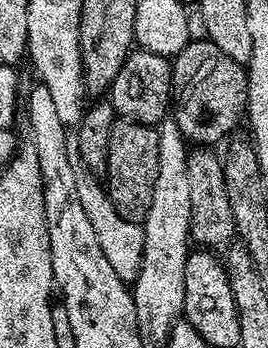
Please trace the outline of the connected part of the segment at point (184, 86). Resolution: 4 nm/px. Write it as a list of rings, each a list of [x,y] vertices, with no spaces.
[[[207,39],[189,40],[182,51],[171,58],[171,116],[178,123],[184,140],[196,147],[216,147],[216,144],[241,123],[248,107],[248,75],[222,47]]]

